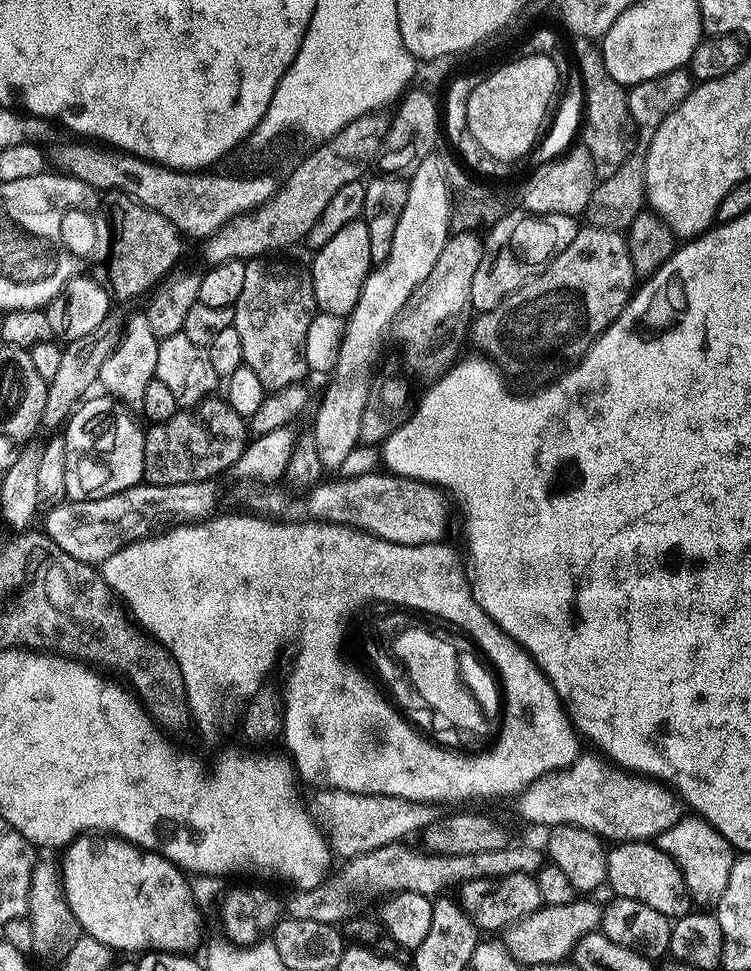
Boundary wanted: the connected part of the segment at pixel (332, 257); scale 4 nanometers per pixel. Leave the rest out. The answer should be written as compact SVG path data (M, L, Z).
M363 219L350 222L350 226L342 226L330 242L315 249L310 271L312 274L314 298L319 311L335 316L347 317L358 306L358 294L362 294L362 286L374 265L370 258L370 230Z

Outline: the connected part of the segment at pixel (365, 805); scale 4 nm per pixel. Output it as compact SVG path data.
M321 787L312 796L312 801L307 801L306 807L312 814L324 837L328 839L328 846L337 857L348 856L355 858L365 856L370 850L378 850L387 844L407 841L407 836L423 833L426 826L430 826L434 819L433 809L427 804L418 804L413 800L402 800L393 796L367 796L354 794L337 788Z

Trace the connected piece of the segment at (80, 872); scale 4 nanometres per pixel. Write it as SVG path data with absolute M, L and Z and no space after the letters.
M111 834L78 836L63 849L61 856L64 857L59 857L58 867L64 897L70 910L74 910L74 918L78 918L83 935L98 938L98 942L117 953L143 954L151 950L184 954L189 951L188 947L200 932L201 909L192 896L189 877L166 857Z

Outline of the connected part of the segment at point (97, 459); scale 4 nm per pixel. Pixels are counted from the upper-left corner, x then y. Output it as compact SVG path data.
M107 394L85 399L68 418L62 435L66 442L66 497L101 500L144 480L145 429L136 425L129 405Z

